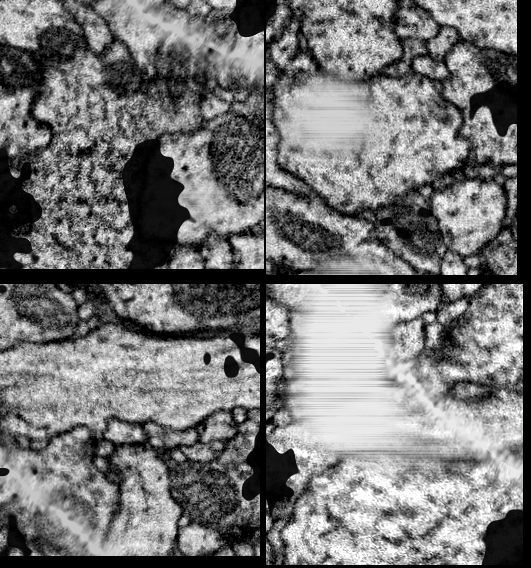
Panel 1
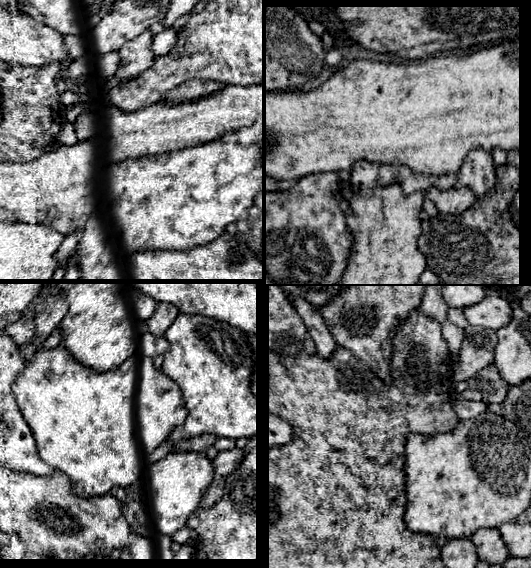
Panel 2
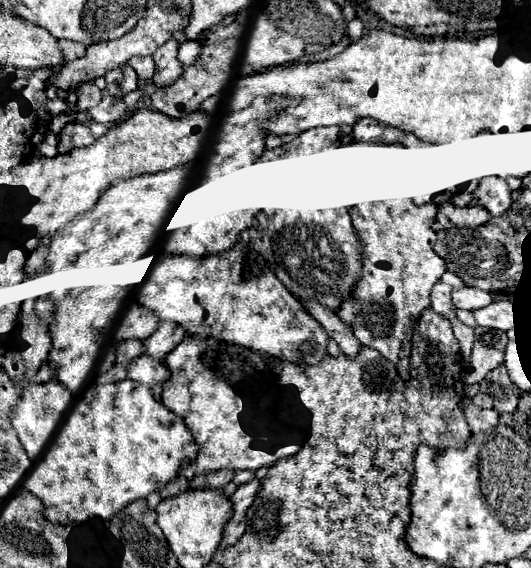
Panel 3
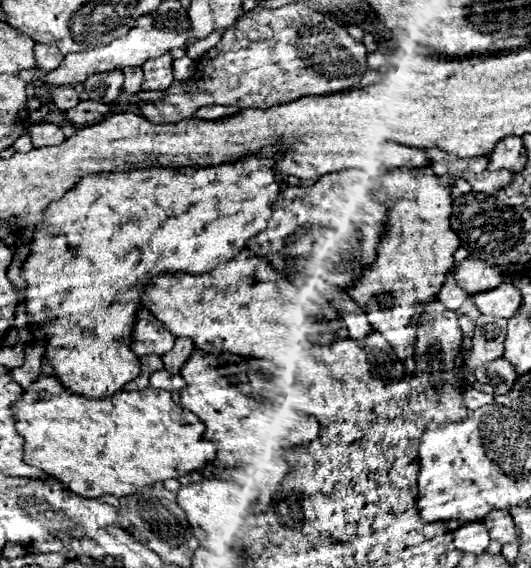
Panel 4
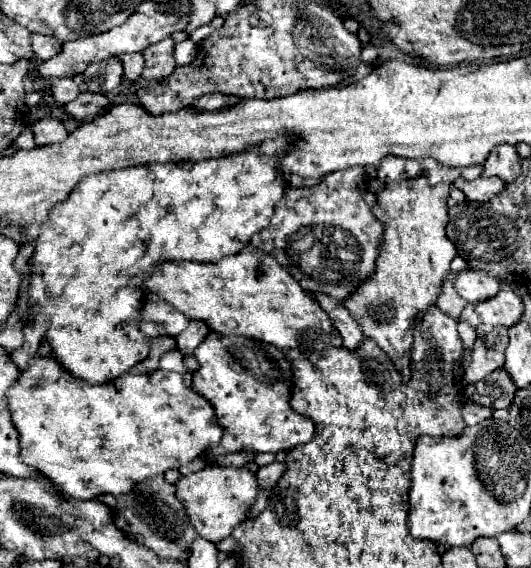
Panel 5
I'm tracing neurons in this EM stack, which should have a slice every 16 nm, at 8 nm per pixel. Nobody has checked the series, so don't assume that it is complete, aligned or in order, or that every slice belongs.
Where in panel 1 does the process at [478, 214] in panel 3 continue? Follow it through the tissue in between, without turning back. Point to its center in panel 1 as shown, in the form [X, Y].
[201, 453]

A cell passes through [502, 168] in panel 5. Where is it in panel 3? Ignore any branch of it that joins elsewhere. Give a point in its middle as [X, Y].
[494, 195]

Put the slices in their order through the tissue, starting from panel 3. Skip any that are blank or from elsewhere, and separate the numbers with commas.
3, 2, 5, 4, 1

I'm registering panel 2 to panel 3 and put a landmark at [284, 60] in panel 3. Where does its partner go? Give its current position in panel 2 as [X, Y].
[273, 88]

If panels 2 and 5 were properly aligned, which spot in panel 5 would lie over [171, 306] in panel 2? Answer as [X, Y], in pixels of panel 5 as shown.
[201, 325]

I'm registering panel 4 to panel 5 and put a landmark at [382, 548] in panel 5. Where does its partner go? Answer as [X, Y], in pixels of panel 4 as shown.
[390, 539]

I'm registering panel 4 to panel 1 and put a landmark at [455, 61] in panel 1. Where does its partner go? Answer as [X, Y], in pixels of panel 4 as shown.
[191, 371]

